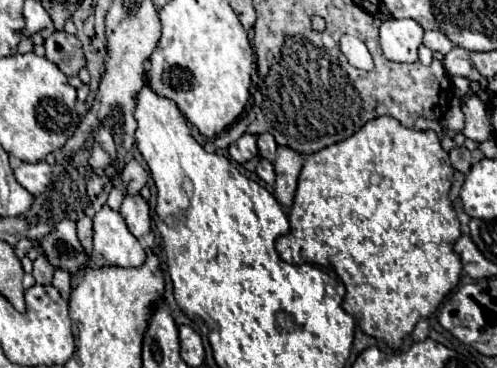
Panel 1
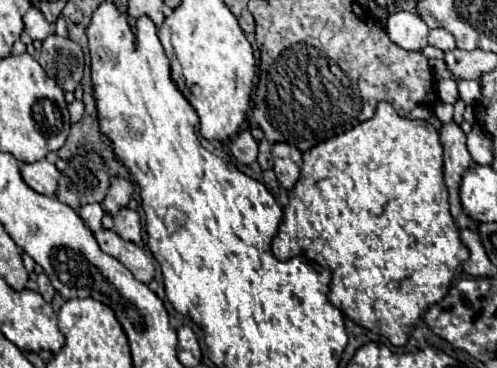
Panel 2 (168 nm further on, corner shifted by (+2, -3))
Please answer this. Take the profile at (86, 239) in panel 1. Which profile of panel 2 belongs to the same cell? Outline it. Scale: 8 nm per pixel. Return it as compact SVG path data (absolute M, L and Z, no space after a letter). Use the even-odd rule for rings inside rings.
M94 202L94 204L84 204L84 206L80 206L78 214L80 214L80 218L86 222L86 226L88 226L92 232L96 232L96 230L100 228L100 220L102 220L102 216L104 216L104 210L102 210L100 204Z

